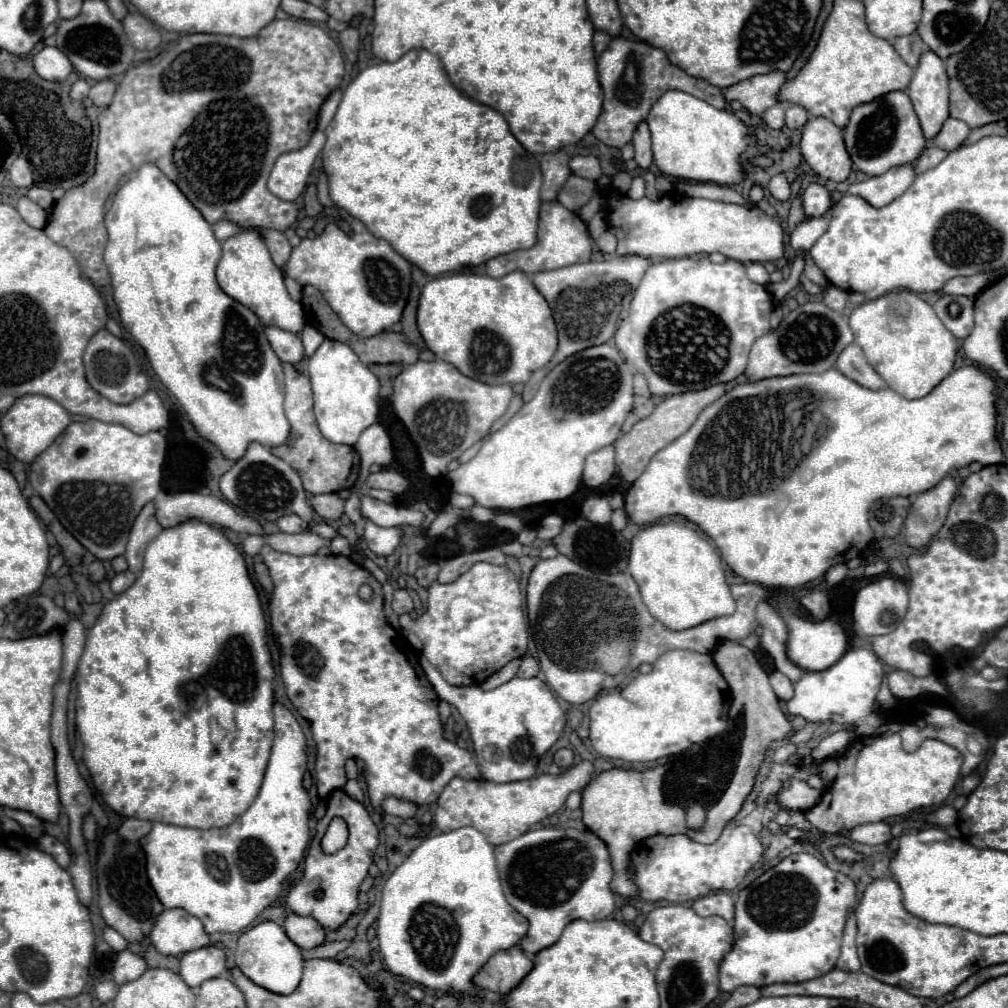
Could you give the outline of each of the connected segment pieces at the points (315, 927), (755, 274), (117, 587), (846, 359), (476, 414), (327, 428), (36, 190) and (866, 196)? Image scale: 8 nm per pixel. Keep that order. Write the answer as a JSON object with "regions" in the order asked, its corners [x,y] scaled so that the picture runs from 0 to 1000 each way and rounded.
{"regions":[[[[286,906],[282,918],[284,918],[284,928],[298,941],[312,941],[312,939],[321,936],[323,924],[310,910],[300,910],[300,908],[294,908],[294,906]]],[[[742,261],[740,271],[742,271],[742,277],[746,277],[752,283],[762,283],[764,279],[764,273],[756,261]]],[[[121,566],[121,568],[117,568],[117,570],[109,576],[109,584],[111,584],[113,588],[121,588],[121,586],[125,586],[133,576],[135,576],[135,570],[133,570],[133,568]]],[[[849,340],[841,342],[841,344],[833,350],[833,354],[831,354],[831,358],[829,358],[829,366],[831,366],[833,370],[837,370],[839,374],[851,378],[855,384],[861,384],[861,386],[877,386],[877,384],[879,384],[879,378],[877,378],[877,376],[867,368],[867,364],[859,358],[855,346],[853,346]]],[[[415,358],[407,364],[403,364],[393,376],[391,376],[391,392],[389,392],[389,402],[393,412],[399,416],[399,420],[403,422],[405,428],[411,428],[411,418],[413,412],[419,404],[423,404],[429,398],[440,396],[440,398],[452,398],[460,402],[462,408],[462,430],[458,436],[458,443],[456,447],[464,445],[466,441],[470,441],[472,438],[476,438],[484,426],[488,424],[488,420],[492,416],[496,416],[504,402],[506,396],[510,394],[510,388],[506,382],[482,382],[470,376],[460,374],[458,370],[454,370],[454,366],[450,366],[450,362],[442,360],[442,358]]],[[[323,336],[306,358],[306,370],[312,388],[312,412],[319,432],[329,439],[351,441],[357,430],[375,416],[375,376],[355,356],[355,352],[337,338]]],[[[34,184],[34,186],[30,186],[30,189],[28,189],[28,195],[30,195],[32,199],[36,199],[38,203],[42,203],[44,207],[52,205],[52,201],[54,201],[50,188],[44,188],[44,186],[36,186],[36,184]]],[[[895,164],[879,170],[877,174],[861,176],[855,182],[845,182],[841,186],[841,191],[855,195],[865,205],[877,205],[889,195],[893,195],[905,184],[907,178],[909,178],[907,168],[903,164]]]]}

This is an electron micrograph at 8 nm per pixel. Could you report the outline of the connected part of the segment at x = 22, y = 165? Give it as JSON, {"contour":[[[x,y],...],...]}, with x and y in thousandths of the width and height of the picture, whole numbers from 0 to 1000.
{"contour":[[[18,156],[12,166],[10,166],[10,180],[16,184],[16,186],[30,186],[34,180],[32,180],[32,170],[30,170],[30,164],[24,156]]]}

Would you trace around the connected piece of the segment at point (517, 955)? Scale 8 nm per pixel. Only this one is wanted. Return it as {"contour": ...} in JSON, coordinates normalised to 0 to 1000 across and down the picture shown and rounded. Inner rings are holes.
{"contour":[[[508,939],[504,943],[494,943],[490,949],[486,949],[486,953],[470,969],[470,975],[476,981],[504,987],[512,977],[518,975],[528,959],[530,953],[522,945],[518,945],[516,939]]]}

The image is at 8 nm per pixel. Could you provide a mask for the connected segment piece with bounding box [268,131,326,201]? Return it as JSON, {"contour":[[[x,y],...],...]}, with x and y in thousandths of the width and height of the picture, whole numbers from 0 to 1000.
{"contour":[[[312,130],[308,142],[302,148],[278,154],[266,176],[266,188],[282,199],[294,199],[304,186],[312,158],[319,150],[321,140],[321,130]]]}

